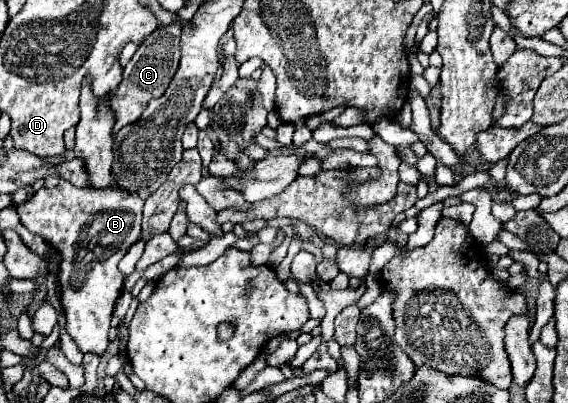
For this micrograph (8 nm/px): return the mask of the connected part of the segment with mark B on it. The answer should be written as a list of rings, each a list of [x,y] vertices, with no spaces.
[[[59,181],[59,185],[51,189],[41,187],[29,201],[17,207],[21,223],[33,235],[49,241],[51,249],[61,255],[59,291],[65,313],[65,331],[83,353],[93,351],[101,355],[107,349],[111,315],[115,301],[123,293],[125,281],[125,275],[111,259],[115,253],[123,257],[123,253],[141,237],[141,211],[143,199],[137,195],[127,197],[127,193],[97,191],[89,187],[77,189],[67,181]]]

